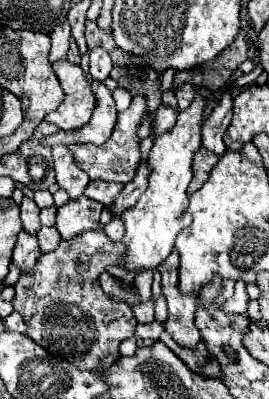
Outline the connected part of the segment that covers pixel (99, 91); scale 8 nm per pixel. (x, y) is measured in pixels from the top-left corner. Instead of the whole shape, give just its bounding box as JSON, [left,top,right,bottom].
[40,81,116,147]

